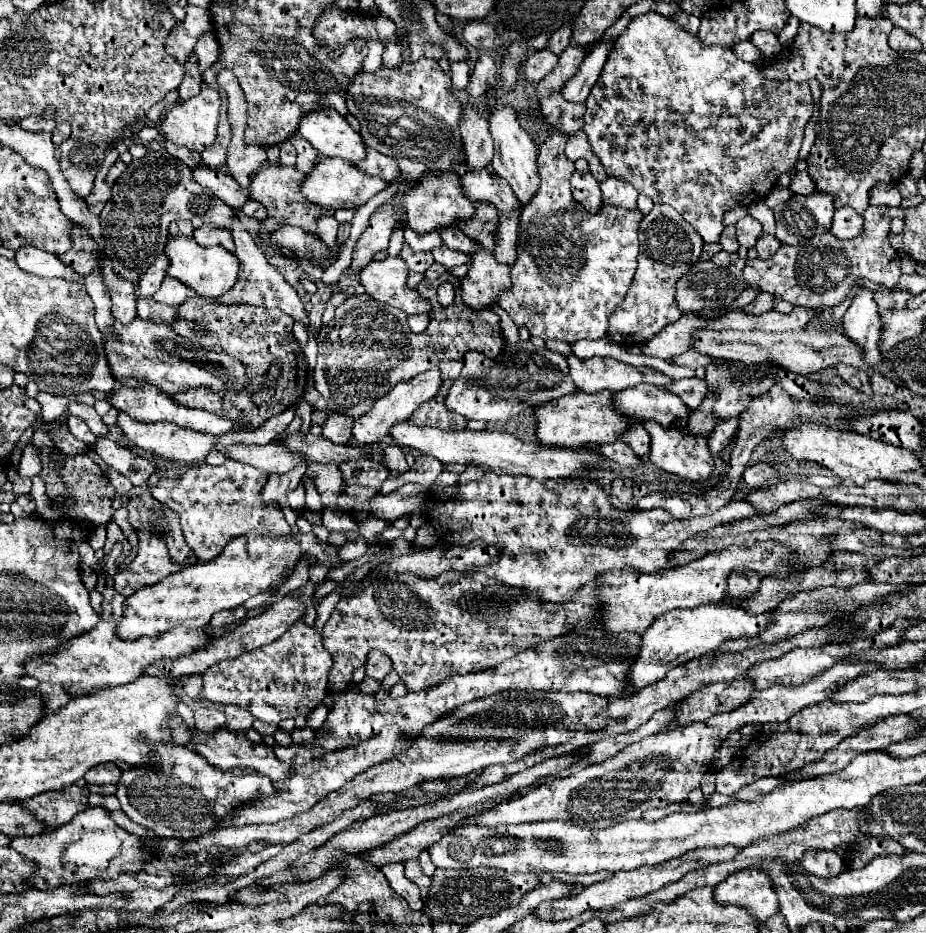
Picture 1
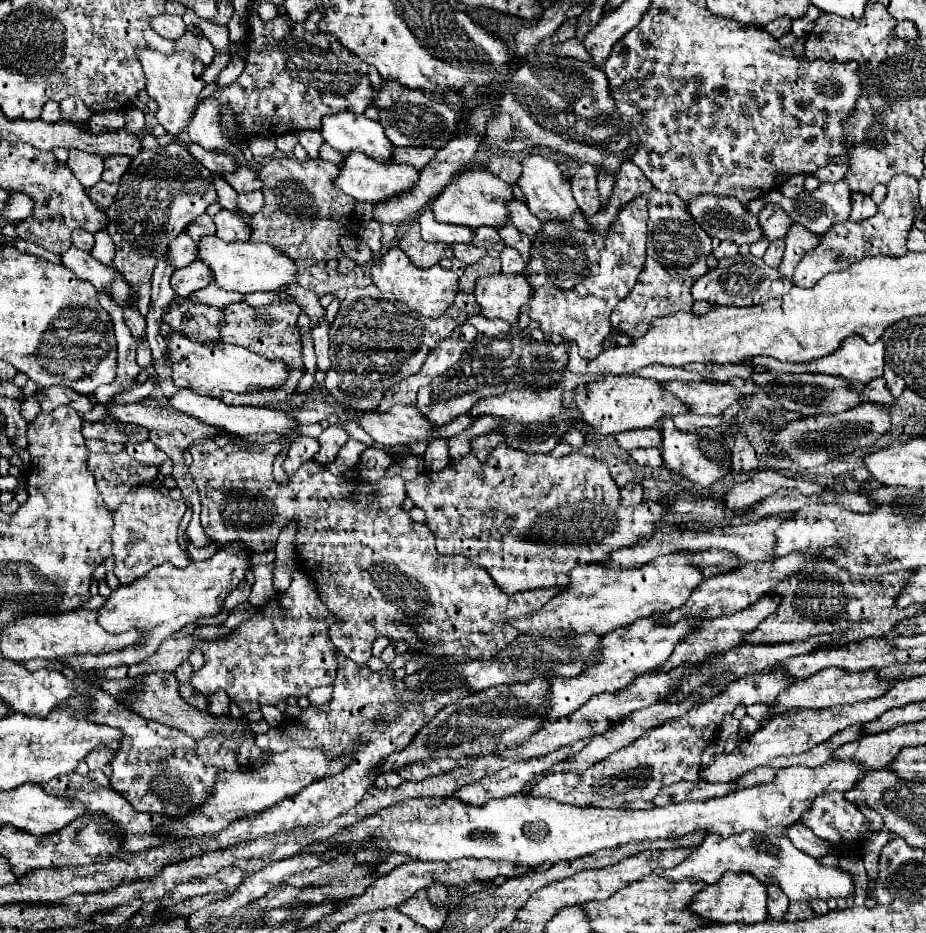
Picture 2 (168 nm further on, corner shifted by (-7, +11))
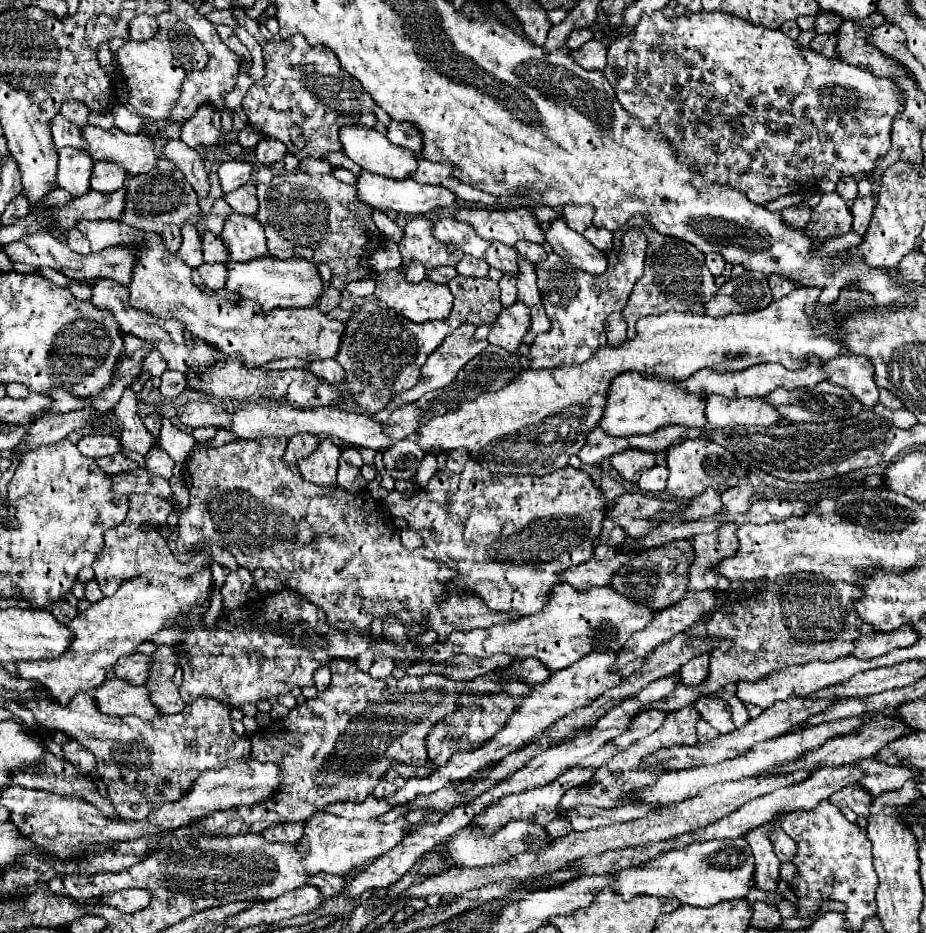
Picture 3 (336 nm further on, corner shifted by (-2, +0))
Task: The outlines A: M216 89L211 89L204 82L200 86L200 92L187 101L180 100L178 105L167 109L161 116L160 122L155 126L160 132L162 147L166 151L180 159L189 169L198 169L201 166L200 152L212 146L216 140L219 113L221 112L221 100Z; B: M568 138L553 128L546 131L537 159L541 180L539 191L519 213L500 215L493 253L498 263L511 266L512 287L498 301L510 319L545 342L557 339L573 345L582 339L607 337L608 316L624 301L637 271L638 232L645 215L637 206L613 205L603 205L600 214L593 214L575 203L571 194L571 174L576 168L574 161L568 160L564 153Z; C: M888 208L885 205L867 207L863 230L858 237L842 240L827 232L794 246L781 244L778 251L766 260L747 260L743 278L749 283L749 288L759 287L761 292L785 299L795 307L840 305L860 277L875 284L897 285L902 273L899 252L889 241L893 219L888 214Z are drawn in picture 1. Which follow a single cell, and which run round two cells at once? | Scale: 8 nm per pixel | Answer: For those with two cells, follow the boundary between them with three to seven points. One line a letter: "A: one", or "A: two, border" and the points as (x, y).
A: two, border (162, 141), (169, 140), (172, 143), (192, 148), (199, 153)
B: two, border (519, 213), (516, 233), (516, 258), (510, 265)
C: one

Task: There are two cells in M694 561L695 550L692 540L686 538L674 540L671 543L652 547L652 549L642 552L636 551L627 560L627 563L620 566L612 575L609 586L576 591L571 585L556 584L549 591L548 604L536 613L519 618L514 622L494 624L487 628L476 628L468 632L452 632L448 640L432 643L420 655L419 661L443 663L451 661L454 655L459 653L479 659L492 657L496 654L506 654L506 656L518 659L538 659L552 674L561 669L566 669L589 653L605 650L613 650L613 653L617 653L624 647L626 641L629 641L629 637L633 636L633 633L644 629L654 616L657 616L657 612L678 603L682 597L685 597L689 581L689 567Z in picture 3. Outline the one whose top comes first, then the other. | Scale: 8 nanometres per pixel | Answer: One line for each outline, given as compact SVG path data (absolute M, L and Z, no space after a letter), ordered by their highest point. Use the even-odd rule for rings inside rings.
M679 539L659 547L636 551L625 565L612 575L609 587L631 601L642 602L656 612L678 603L685 597L688 585L689 567L695 561L692 540Z
M556 584L550 589L548 599L548 604L542 609L517 621L468 632L452 632L448 640L432 643L420 655L419 661L443 663L451 661L459 653L479 659L506 654L518 659L538 659L552 674L566 669L589 653L605 650L617 653L633 633L644 629L657 616L649 606L631 601L609 586L576 591L571 585Z

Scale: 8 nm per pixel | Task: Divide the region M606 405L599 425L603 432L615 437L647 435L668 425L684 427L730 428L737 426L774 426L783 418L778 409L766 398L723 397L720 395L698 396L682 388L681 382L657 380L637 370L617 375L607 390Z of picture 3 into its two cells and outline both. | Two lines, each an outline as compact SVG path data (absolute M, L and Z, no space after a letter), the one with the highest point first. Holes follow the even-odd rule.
M630 370L617 375L607 390L606 405L599 425L603 432L615 437L647 435L668 425L707 428L705 416L707 396L698 396L682 388L681 382L657 380L637 370Z
M708 395L705 416L709 428L737 426L774 426L783 418L766 398L723 397Z

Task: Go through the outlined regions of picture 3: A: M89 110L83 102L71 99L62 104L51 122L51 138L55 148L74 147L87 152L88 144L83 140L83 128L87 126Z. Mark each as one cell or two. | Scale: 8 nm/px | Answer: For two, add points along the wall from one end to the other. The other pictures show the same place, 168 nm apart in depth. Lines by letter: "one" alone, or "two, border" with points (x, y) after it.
A: two, border (58, 112), (70, 121), (82, 128)

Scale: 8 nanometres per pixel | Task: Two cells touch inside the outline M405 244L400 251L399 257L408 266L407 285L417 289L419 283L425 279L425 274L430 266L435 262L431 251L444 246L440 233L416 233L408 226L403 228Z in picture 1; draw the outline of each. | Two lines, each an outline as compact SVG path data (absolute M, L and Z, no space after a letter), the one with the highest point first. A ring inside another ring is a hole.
M408 226L403 228L405 244L408 244L415 252L431 252L433 249L444 246L443 238L440 237L440 233L416 233L412 228Z
M404 244L399 257L408 266L407 285L410 288L417 289L419 283L425 279L427 270L435 262L434 256L431 252L415 252L408 244Z

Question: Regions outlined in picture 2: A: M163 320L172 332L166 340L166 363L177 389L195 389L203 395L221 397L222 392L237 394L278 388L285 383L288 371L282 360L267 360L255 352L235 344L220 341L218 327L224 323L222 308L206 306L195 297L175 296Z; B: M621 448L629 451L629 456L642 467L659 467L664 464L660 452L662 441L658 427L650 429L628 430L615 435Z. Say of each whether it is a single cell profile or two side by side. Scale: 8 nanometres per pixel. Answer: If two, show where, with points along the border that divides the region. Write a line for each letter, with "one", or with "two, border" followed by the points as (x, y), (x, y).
A: two, border (172, 331), (182, 333), (197, 341), (219, 341)
B: two, border (659, 447), (639, 446), (628, 450)

